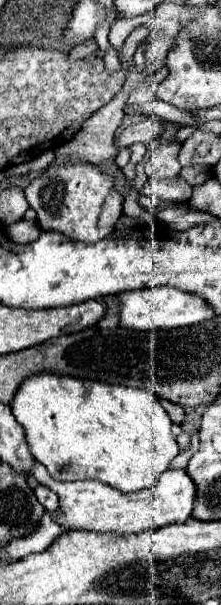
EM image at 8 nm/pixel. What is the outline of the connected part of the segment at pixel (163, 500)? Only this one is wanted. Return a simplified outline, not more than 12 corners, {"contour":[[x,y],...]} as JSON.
{"contour":[[167,470],[123,494],[99,480],[33,476],[65,530],[121,536],[189,520],[195,484]]}

